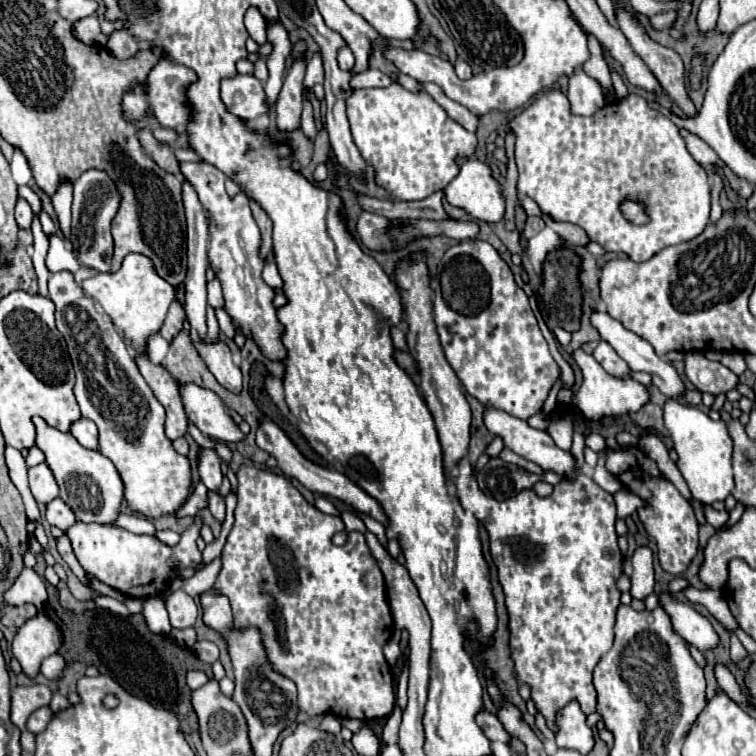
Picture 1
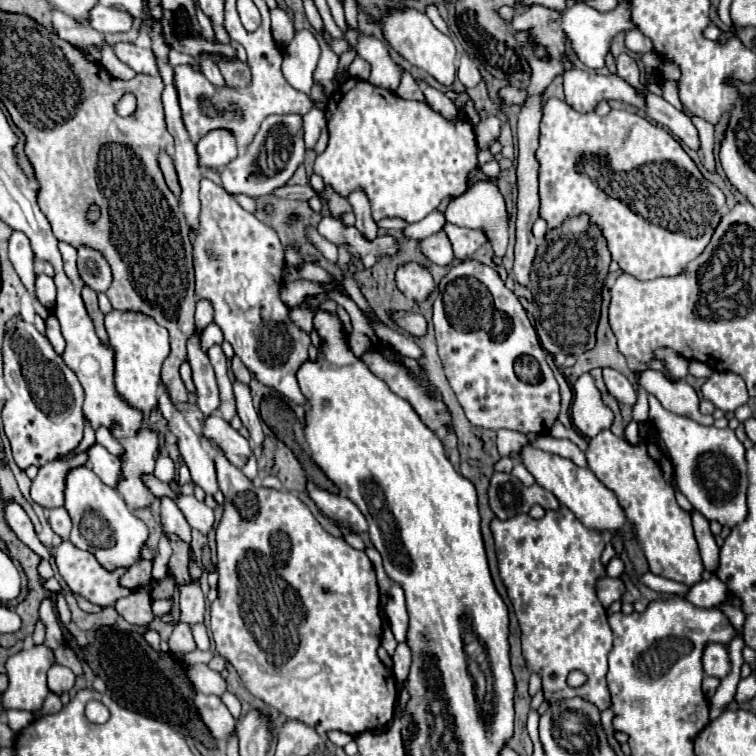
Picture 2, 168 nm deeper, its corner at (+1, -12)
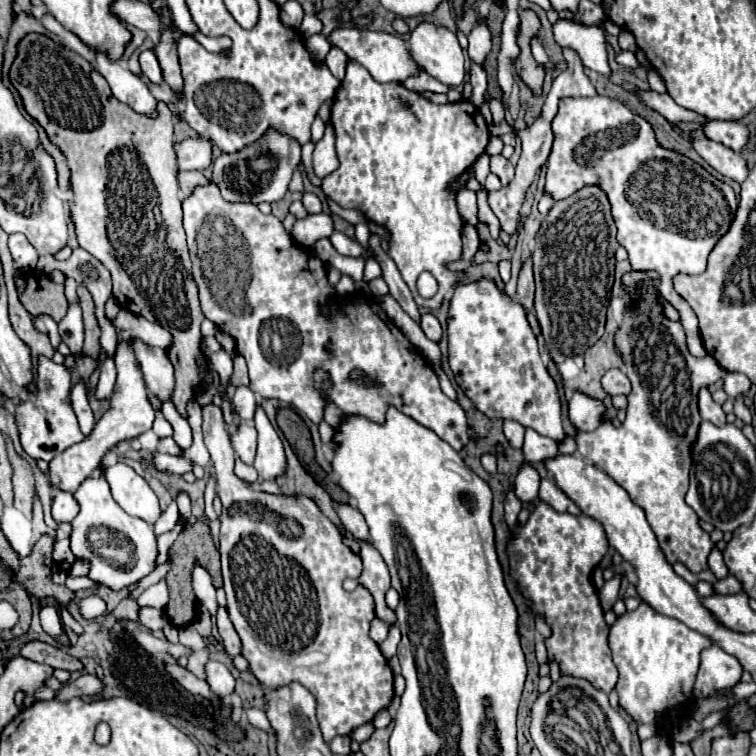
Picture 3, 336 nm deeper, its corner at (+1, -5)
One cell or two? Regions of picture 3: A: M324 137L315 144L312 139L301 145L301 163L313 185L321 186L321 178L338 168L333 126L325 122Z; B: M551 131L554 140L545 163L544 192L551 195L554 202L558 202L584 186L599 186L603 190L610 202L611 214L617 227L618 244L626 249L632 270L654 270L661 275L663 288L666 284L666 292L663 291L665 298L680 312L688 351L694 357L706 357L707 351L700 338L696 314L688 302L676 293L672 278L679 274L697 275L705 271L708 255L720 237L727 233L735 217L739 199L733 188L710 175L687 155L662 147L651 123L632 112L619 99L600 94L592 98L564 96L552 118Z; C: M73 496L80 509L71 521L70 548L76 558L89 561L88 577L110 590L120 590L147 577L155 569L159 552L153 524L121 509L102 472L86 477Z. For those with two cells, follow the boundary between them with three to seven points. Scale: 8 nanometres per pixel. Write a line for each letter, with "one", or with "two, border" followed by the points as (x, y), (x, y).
A: two, border (315, 144), (312, 151), (312, 171), (320, 178)
B: one
C: one

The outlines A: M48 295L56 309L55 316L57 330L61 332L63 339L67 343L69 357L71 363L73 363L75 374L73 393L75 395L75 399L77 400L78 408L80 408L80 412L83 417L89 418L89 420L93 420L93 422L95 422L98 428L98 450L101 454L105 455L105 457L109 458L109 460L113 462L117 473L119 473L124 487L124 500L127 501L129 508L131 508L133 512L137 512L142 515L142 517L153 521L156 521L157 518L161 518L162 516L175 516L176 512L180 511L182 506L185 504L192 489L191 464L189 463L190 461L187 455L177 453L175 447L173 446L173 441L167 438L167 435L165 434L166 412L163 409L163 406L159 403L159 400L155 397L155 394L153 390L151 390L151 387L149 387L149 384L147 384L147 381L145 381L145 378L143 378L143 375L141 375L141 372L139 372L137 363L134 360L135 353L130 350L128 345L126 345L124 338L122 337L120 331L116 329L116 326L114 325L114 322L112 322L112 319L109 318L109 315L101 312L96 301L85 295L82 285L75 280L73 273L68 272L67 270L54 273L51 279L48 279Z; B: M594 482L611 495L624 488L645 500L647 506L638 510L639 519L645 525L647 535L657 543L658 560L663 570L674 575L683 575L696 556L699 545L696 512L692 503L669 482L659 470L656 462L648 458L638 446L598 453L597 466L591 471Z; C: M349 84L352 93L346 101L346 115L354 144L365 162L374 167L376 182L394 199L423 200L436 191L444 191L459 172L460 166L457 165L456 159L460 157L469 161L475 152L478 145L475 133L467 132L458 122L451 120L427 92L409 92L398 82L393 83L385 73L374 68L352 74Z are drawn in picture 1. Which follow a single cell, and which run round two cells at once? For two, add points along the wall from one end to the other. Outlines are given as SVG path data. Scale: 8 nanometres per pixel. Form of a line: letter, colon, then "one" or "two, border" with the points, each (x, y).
A: one
B: two, border (605, 451), (604, 466), (625, 487)
C: two, border (393, 83), (385, 87), (374, 86), (352, 90)

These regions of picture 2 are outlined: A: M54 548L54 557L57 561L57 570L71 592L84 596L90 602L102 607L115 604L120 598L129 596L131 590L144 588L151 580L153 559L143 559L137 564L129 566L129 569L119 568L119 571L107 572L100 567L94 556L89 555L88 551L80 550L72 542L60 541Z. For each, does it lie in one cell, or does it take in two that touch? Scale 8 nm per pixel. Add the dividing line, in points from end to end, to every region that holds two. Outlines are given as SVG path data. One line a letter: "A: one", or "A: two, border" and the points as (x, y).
A: two, border (126, 570), (118, 578), (117, 583), (130, 590)

